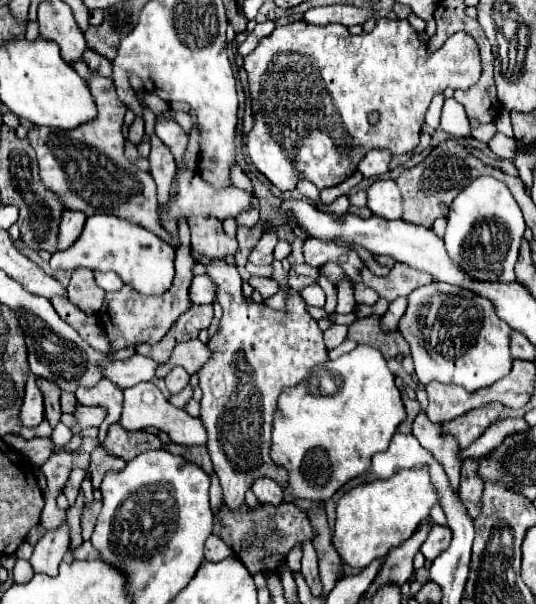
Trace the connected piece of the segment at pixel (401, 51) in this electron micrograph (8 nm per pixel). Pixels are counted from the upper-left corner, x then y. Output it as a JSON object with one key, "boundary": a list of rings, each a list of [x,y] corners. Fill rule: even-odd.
{"boundary":[[[379,19],[375,29],[371,33],[361,33],[361,35],[351,35],[347,31],[347,27],[333,23],[333,25],[311,25],[307,21],[293,21],[287,23],[283,27],[275,27],[275,31],[265,37],[257,49],[245,57],[245,71],[249,75],[249,91],[251,91],[251,101],[253,101],[253,117],[255,117],[255,127],[253,131],[247,135],[247,153],[251,163],[281,191],[289,191],[295,189],[299,179],[307,179],[311,183],[317,185],[317,189],[325,189],[325,187],[333,187],[339,185],[341,181],[345,181],[347,177],[351,177],[355,173],[357,163],[361,161],[361,157],[371,151],[371,149],[387,149],[393,155],[401,155],[401,153],[411,153],[417,145],[419,145],[419,131],[425,123],[425,113],[429,109],[431,99],[437,93],[443,93],[447,87],[451,89],[469,89],[471,85],[475,85],[481,77],[481,59],[479,59],[479,49],[475,39],[469,33],[453,33],[441,49],[437,49],[435,53],[427,51],[427,43],[423,43],[417,35],[417,31],[409,25],[407,19]],[[371,113],[379,113],[379,119],[375,125],[369,123],[369,115]]]}

